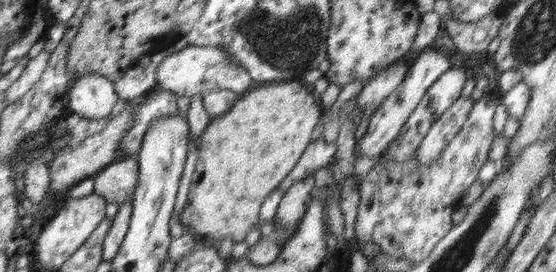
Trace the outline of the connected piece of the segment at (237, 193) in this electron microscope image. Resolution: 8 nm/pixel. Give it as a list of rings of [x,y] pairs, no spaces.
[[[300,79],[269,86],[255,85],[251,91],[242,94],[225,115],[213,119],[198,140],[198,160],[191,178],[188,201],[179,216],[186,232],[218,242],[223,238],[231,238],[234,244],[244,241],[251,228],[260,226],[258,214],[263,201],[285,180],[311,144],[312,132],[319,125],[323,113],[318,95]]]

